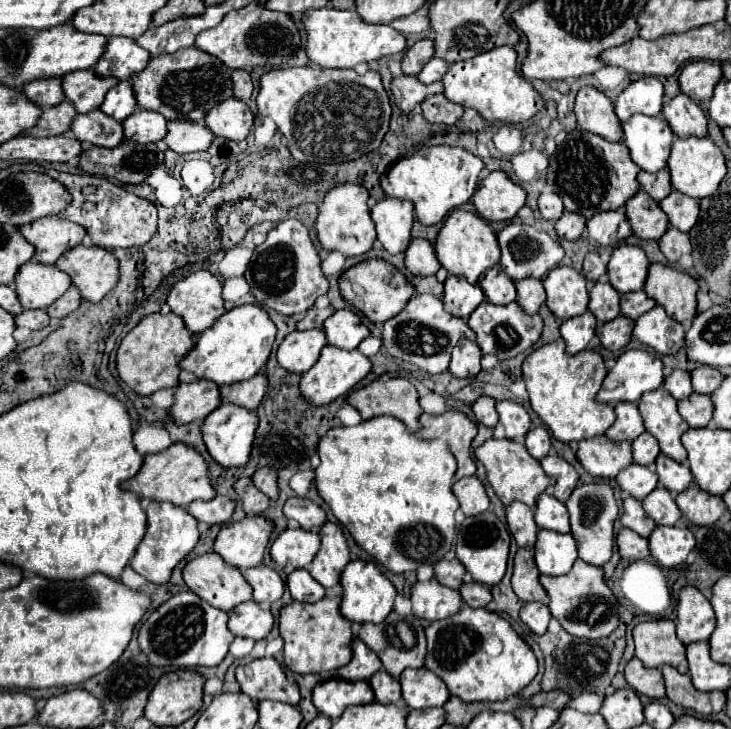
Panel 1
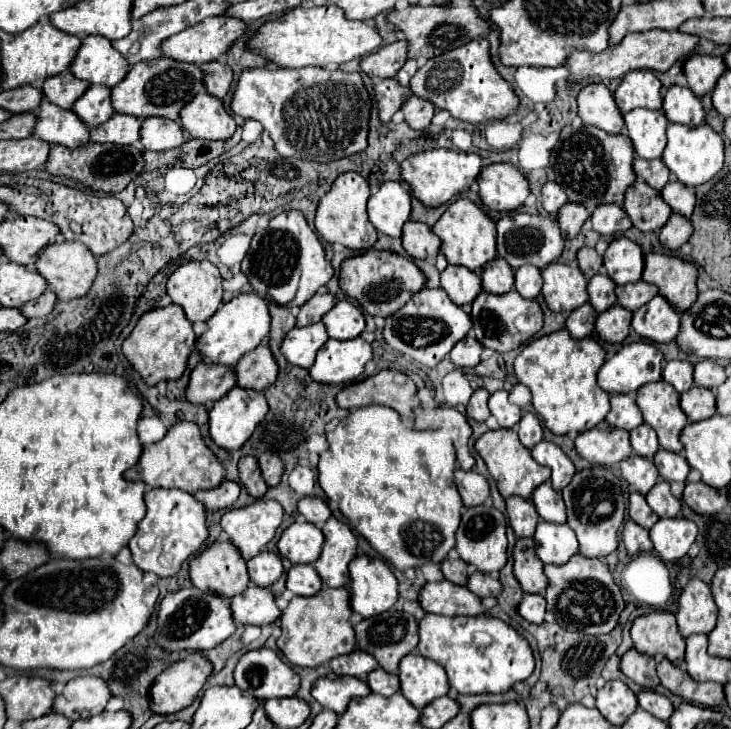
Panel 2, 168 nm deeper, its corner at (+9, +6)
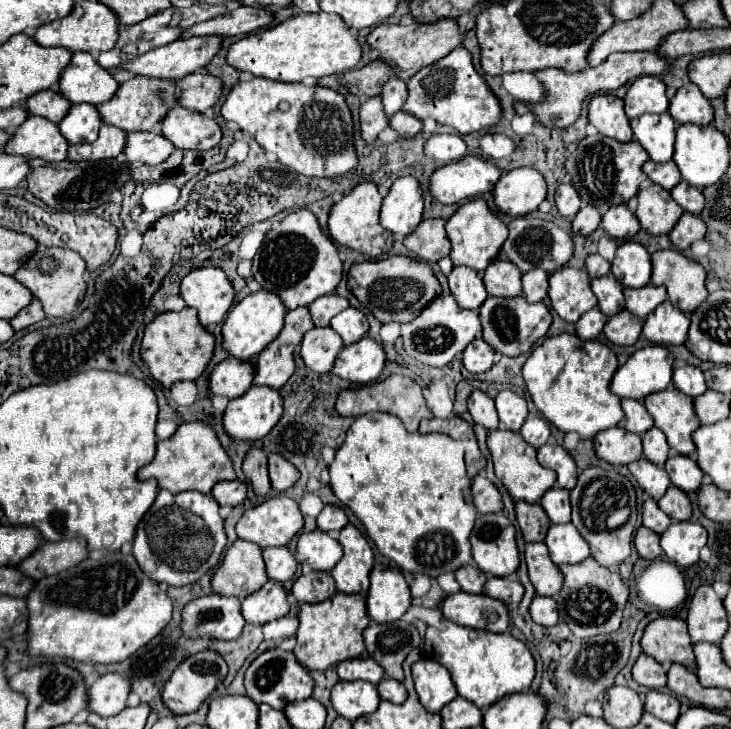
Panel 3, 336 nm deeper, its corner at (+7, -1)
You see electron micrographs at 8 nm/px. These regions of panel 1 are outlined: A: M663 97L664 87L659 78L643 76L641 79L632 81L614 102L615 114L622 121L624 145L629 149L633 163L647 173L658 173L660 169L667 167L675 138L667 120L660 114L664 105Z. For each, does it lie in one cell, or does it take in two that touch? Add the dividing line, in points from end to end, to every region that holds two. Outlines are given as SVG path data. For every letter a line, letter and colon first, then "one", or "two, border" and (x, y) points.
A: two, border (660, 115), (636, 113), (622, 122)

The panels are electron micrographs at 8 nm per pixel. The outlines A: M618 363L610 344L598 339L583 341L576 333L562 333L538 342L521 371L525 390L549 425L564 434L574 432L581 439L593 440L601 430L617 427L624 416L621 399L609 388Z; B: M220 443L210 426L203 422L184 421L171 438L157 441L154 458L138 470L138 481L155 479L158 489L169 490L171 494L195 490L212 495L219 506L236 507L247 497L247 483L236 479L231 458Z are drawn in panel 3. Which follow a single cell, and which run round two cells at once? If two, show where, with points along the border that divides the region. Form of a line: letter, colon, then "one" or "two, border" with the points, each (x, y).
A: one
B: two, border (235, 479), (219, 481), (211, 489), (211, 494)

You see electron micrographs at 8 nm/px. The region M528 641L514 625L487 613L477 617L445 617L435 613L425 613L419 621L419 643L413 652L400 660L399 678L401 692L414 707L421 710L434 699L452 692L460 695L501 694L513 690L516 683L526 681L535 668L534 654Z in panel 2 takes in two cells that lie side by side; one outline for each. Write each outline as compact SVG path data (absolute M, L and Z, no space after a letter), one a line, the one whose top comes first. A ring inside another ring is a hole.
M426 612L419 621L419 643L416 650L445 669L451 691L460 695L507 693L513 690L516 683L526 681L535 668L533 650L525 637L516 631L514 625L508 625L487 613L477 617L445 617Z
M416 649L400 660L398 674L402 695L418 710L451 693L445 669Z

